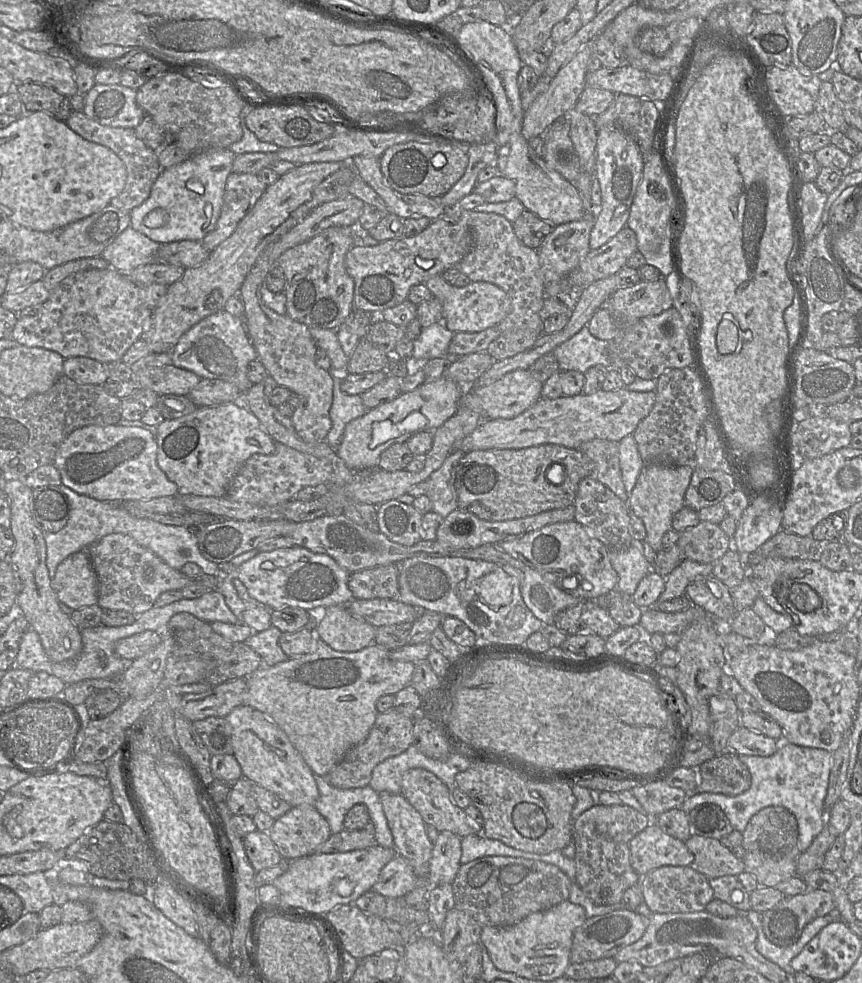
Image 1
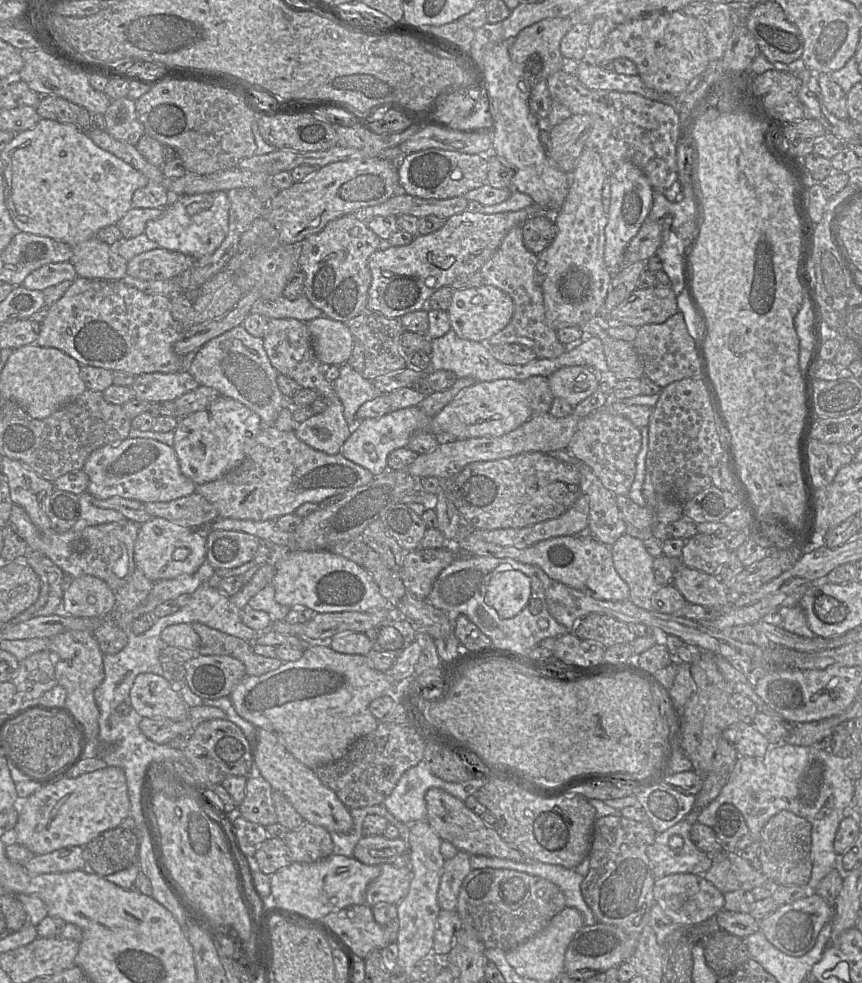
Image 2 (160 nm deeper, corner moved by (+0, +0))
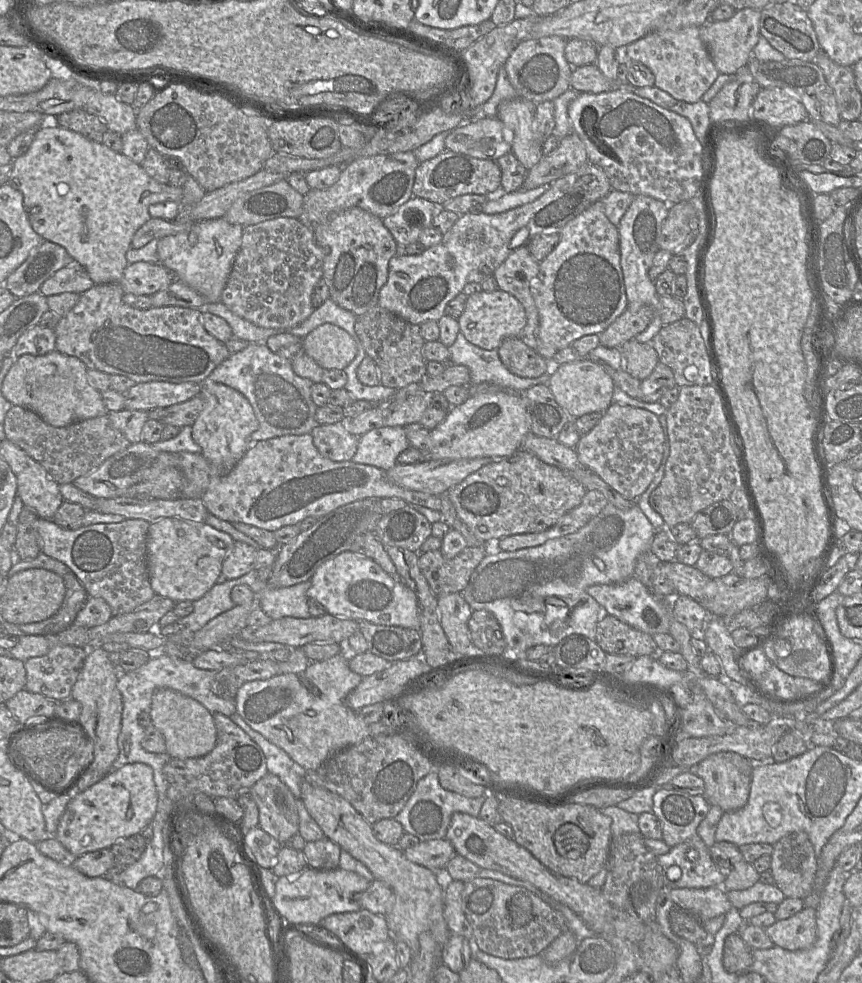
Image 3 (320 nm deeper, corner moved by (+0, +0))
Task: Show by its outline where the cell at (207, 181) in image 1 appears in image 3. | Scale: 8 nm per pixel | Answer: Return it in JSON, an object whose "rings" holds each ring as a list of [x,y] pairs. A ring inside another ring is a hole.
{"rings":[[[224,218],[201,220],[189,230],[158,240],[158,262],[206,299],[206,303],[221,301],[235,257],[240,249],[243,227]]]}

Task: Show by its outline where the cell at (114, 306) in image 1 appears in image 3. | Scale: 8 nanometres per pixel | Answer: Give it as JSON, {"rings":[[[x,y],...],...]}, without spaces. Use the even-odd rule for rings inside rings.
{"rings":[[[106,283],[106,284],[95,284],[90,289],[80,294],[78,302],[75,306],[64,316],[61,316],[58,324],[54,328],[56,334],[56,345],[55,350],[74,356],[80,359],[87,367],[87,369],[95,369],[107,374],[118,374],[123,375],[135,383],[143,383],[150,381],[162,381],[168,383],[183,383],[193,382],[201,384],[208,379],[211,372],[224,360],[226,360],[231,353],[227,349],[226,345],[210,335],[202,324],[202,311],[196,308],[184,308],[178,306],[166,306],[166,307],[151,307],[145,310],[132,308],[123,302],[124,290],[120,283]]]}

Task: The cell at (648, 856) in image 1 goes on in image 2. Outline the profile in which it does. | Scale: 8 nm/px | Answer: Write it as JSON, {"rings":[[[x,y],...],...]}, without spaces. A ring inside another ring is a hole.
{"rings":[[[694,805],[684,819],[658,833],[647,848],[651,870],[656,879],[676,873],[703,876],[712,865],[712,858],[699,850],[690,838],[690,830],[701,810]]]}

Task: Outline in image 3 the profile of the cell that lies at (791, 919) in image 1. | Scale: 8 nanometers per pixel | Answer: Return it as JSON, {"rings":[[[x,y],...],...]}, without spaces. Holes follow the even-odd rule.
{"rings":[[[804,907],[784,920],[778,920],[765,929],[772,942],[784,949],[795,951],[812,947],[817,940],[817,910]]]}

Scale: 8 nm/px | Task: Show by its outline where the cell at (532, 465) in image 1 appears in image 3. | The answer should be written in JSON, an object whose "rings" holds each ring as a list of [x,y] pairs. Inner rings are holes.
{"rings":[[[517,450],[503,461],[487,464],[467,476],[462,482],[447,491],[457,515],[483,544],[511,535],[542,532],[555,525],[567,512],[577,507],[585,493],[584,486],[568,472],[549,465],[534,454]]]}

